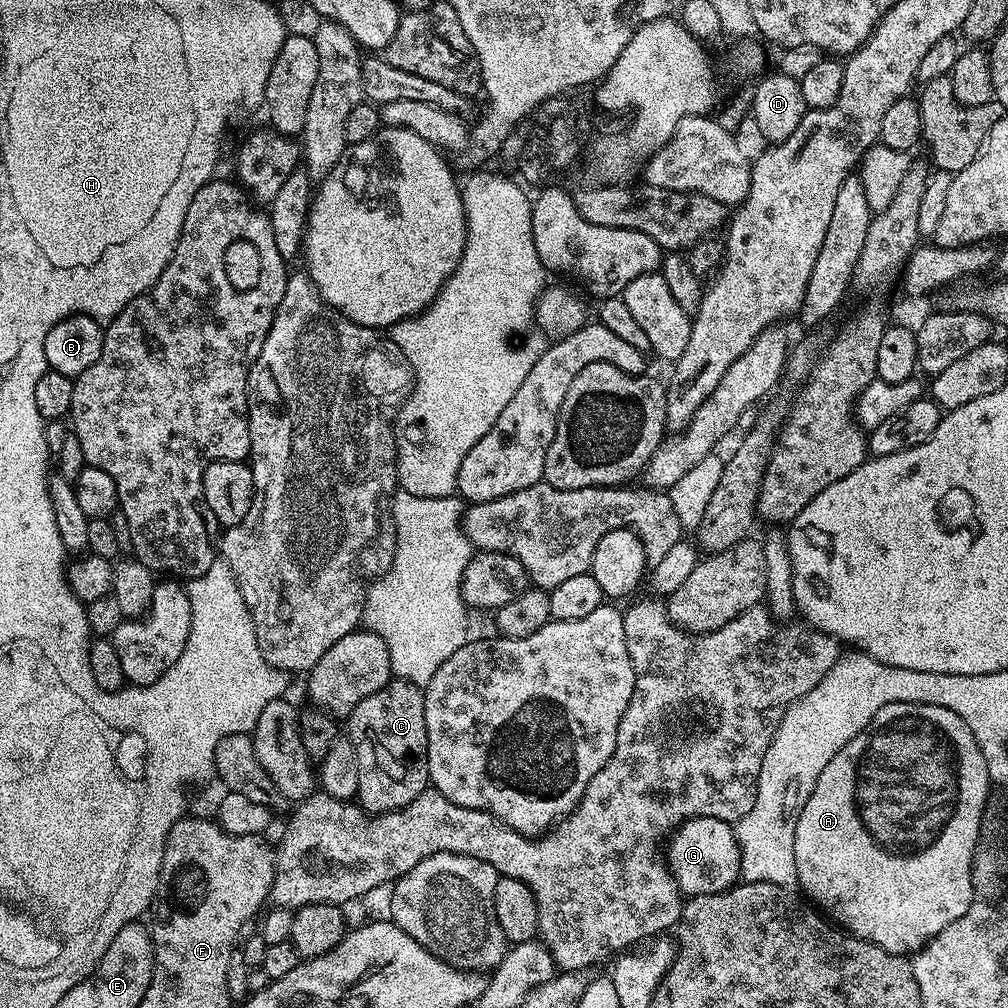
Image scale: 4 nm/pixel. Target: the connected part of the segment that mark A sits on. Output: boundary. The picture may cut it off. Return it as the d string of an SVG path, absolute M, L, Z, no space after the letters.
M890 702L890 706L882 706L882 710L878 710L878 714L870 718L867 726L854 738L850 738L850 742L846 742L846 746L842 746L842 750L838 750L834 758L830 758L830 766L826 766L826 770L818 774L818 782L806 806L802 806L794 830L794 866L799 887L804 887L803 895L825 917L831 918L841 929L860 940L869 940L872 944L882 946L882 950L899 956L919 952L930 938L946 930L950 922L962 918L962 914L966 914L966 910L970 910L974 902L972 859L980 833L980 819L984 817L984 805L987 804L989 795L986 758L982 758L982 750L978 750L978 742L974 742L970 726L966 726L966 722L962 722L962 718L954 714L954 710L918 702Z

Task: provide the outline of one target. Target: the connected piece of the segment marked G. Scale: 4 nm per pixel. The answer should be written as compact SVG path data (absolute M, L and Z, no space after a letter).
M690 818L667 837L666 863L685 897L718 894L741 879L735 827L722 818Z

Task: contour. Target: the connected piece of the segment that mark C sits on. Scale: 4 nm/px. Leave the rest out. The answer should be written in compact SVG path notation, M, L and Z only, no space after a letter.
M393 678L378 694L362 698L346 718L346 736L358 754L356 795L365 812L397 812L429 787L426 706L421 685Z

